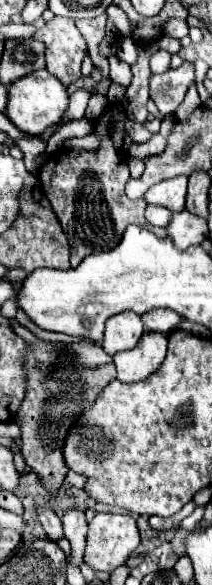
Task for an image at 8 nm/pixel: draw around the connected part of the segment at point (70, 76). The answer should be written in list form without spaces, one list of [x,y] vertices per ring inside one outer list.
[[[55,17],[45,23],[43,29],[35,31],[35,39],[45,43],[45,59],[47,59],[47,71],[59,77],[65,85],[75,83],[81,77],[81,61],[87,55],[87,43],[83,41],[83,35],[79,33],[75,19],[71,17]]]

